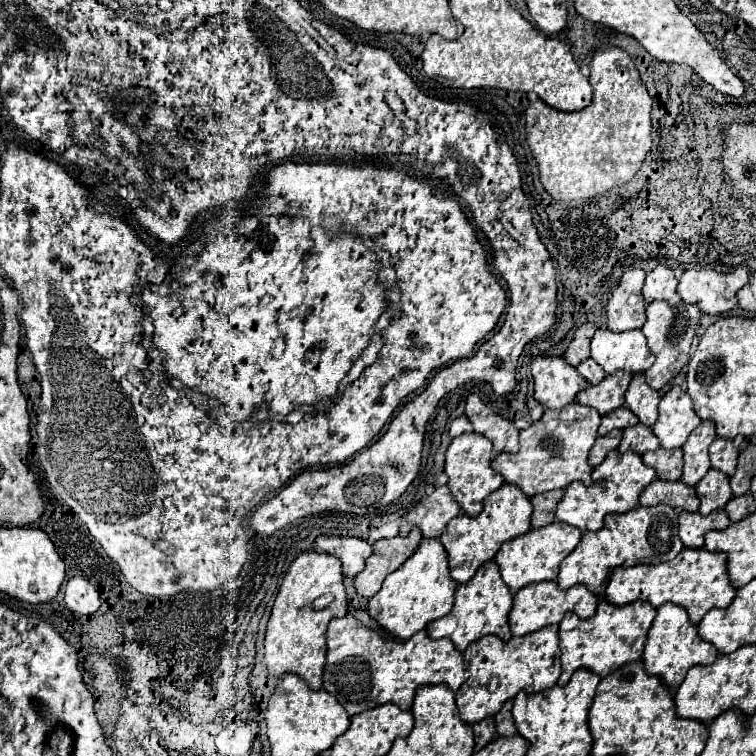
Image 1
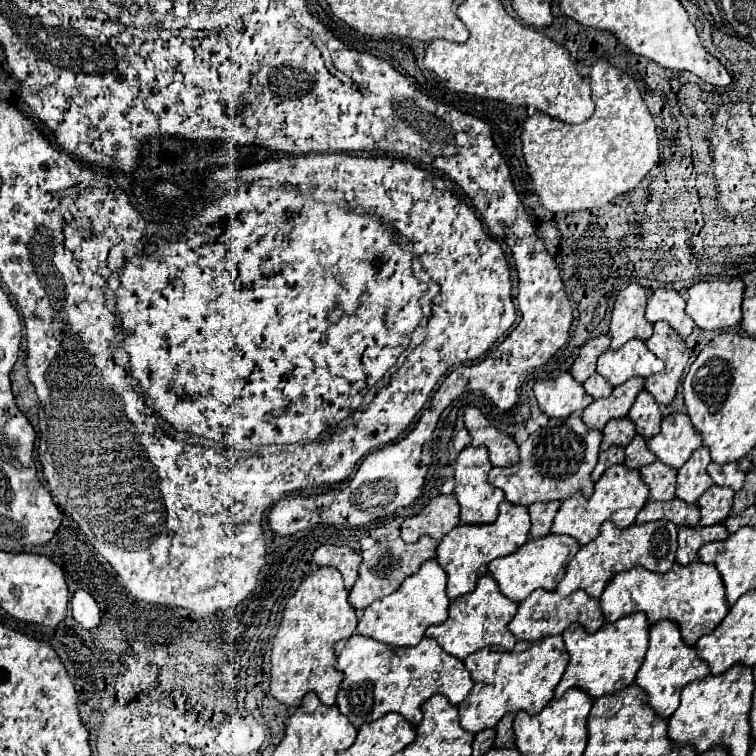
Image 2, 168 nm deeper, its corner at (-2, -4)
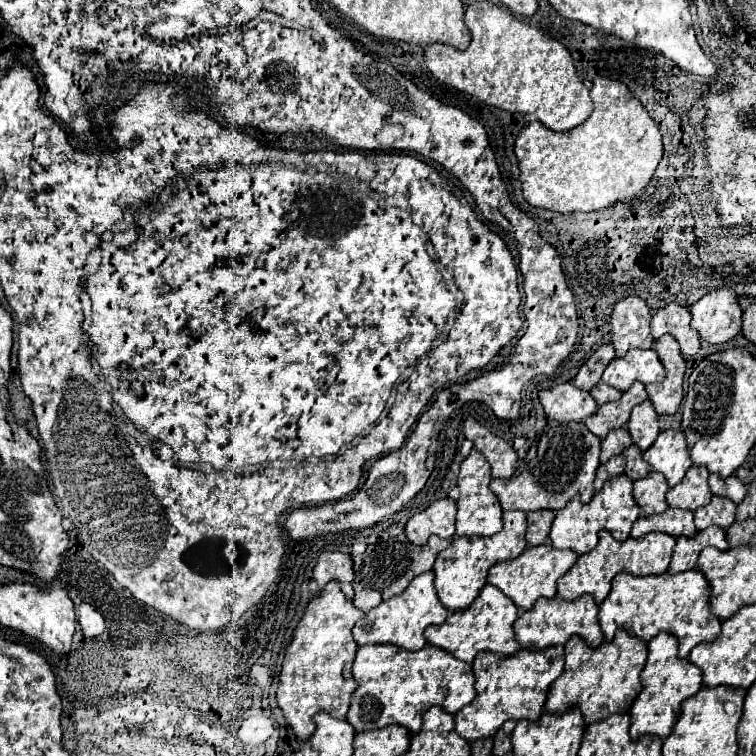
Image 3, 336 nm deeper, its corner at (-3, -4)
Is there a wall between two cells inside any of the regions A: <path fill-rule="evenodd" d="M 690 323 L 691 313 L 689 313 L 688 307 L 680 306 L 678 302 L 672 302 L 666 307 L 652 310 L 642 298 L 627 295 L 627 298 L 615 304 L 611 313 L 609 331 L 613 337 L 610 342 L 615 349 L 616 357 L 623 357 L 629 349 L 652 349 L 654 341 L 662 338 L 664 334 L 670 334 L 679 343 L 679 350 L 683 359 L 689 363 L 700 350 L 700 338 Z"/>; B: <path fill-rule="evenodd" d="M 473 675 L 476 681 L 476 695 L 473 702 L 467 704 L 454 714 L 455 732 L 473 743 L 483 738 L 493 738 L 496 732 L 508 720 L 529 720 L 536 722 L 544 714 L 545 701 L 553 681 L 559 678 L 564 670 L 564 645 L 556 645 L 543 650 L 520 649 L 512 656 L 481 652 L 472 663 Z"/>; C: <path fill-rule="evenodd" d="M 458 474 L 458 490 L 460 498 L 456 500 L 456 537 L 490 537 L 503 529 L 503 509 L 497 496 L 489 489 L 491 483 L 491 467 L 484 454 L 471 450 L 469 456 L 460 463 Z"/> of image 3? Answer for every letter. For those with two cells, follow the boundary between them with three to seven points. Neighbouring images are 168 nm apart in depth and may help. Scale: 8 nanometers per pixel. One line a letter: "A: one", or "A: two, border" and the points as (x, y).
A: two, border (652, 310), (649, 330), (654, 340)
B: one
C: one

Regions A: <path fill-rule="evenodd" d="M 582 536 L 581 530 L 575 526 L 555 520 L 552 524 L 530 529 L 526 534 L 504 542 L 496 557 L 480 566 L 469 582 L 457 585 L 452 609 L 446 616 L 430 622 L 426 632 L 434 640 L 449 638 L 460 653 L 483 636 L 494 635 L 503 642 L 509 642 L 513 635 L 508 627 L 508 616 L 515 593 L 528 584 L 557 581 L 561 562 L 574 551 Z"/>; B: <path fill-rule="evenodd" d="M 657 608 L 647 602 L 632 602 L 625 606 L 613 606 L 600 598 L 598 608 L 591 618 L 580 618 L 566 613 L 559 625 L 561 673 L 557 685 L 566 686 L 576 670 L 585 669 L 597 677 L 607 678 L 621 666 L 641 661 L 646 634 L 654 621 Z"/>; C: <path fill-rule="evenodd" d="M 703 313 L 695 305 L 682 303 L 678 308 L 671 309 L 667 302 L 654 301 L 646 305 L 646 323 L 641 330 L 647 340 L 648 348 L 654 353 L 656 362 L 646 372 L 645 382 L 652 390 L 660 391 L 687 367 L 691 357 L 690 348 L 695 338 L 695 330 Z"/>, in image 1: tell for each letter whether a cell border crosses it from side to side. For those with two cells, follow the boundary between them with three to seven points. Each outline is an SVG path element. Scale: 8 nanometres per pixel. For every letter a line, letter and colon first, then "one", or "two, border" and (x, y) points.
A: two, border (493, 560), (499, 569), (501, 580), (513, 596)
B: one
C: one

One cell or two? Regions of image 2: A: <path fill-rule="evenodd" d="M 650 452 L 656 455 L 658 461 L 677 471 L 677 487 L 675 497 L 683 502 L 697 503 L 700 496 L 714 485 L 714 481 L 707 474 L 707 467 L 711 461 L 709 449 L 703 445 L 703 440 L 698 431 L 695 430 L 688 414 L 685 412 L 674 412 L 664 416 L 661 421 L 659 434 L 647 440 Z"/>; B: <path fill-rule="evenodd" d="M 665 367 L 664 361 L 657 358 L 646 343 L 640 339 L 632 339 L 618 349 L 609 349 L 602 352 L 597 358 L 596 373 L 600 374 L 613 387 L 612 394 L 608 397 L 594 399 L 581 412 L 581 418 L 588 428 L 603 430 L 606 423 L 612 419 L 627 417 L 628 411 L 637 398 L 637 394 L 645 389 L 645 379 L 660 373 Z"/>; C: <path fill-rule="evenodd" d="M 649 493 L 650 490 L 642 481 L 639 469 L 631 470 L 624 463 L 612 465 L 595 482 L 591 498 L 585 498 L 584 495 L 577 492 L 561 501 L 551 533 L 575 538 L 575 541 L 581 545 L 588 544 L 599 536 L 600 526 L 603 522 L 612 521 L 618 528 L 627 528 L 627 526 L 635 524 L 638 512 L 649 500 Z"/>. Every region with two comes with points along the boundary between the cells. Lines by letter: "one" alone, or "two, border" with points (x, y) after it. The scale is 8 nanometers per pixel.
A: two, border (703, 445), (700, 445), (677, 471)
B: two, border (644, 379), (639, 375), (635, 375), (613, 387)
C: one

